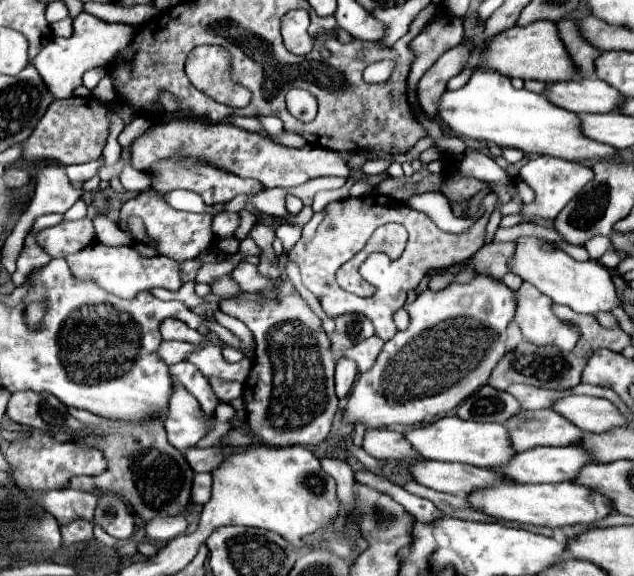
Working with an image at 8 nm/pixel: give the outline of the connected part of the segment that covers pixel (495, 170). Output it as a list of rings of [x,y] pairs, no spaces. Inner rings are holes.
[[[468,151],[460,163],[460,171],[464,175],[476,177],[480,181],[488,181],[494,185],[504,185],[504,187],[512,187],[520,199],[524,203],[532,203],[532,189],[518,177],[512,177],[510,173],[506,173],[490,155],[486,153],[478,153],[478,151]]]

